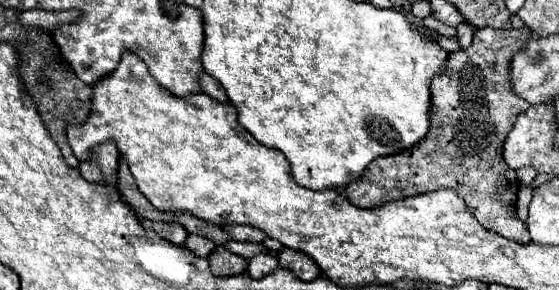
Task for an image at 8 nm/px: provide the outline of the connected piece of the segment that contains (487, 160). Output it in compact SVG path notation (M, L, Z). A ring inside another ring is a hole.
M476 29L474 41L466 51L454 51L446 59L444 71L430 81L430 129L424 141L418 141L412 149L396 155L386 155L374 159L360 179L346 187L346 197L356 207L380 207L392 199L404 199L410 195L430 193L440 187L454 189L464 201L470 213L490 231L504 235L516 243L528 243L530 235L526 225L516 215L516 171L512 171L502 159L502 143L510 133L516 117L528 109L528 103L510 91L510 59L526 45L530 39L530 29Z

